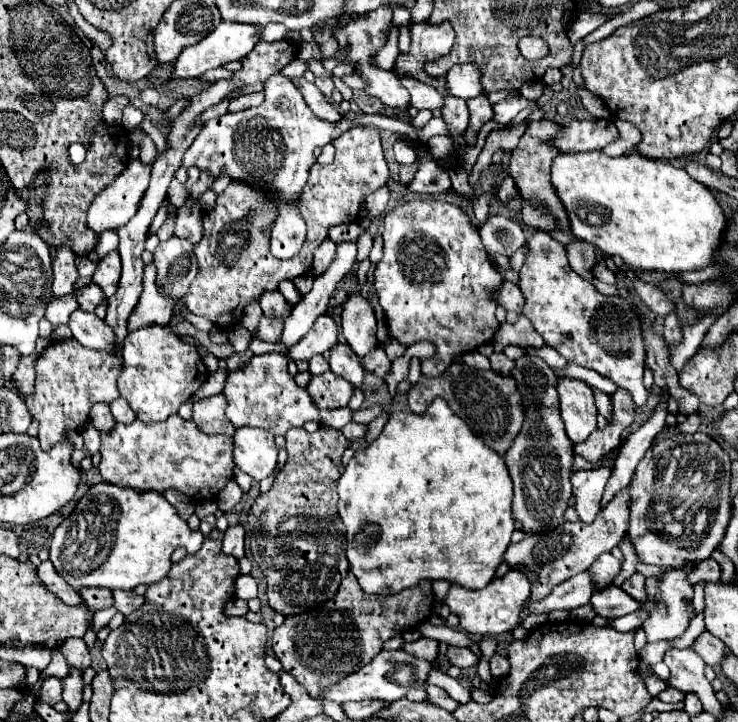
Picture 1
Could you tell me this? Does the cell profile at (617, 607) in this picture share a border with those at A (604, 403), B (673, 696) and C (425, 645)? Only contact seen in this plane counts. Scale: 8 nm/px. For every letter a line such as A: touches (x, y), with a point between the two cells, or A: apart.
A: apart
B: apart
C: apart

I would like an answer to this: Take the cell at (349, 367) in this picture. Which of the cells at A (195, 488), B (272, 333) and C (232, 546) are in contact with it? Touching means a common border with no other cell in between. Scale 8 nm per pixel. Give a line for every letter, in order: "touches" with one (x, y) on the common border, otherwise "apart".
A: apart
B: apart
C: apart

